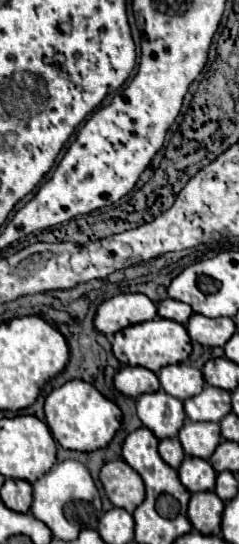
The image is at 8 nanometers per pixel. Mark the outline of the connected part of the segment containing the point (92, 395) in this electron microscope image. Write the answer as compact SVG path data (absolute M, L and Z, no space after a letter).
M78 379L68 381L62 387L54 389L46 399L44 411L52 437L64 449L74 451L96 451L100 447L106 447L122 423L122 411L118 409L118 405L100 395L90 383Z

